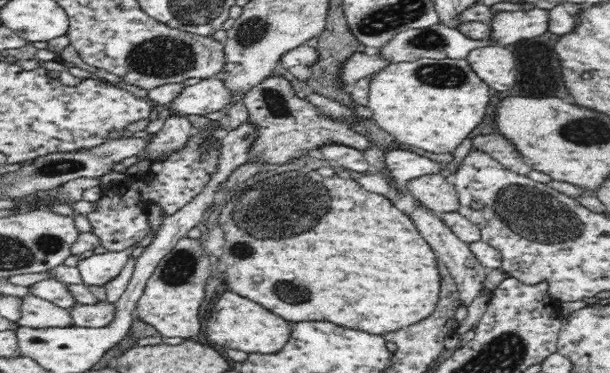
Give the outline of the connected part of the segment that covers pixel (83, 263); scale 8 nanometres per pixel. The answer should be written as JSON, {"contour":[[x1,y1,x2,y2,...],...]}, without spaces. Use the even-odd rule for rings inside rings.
{"contour":[[127,248,120,252,108,251,81,259,77,268,83,280,83,285,87,285,89,288,105,287,107,283,119,277,118,275,123,271,131,252,132,248]]}

